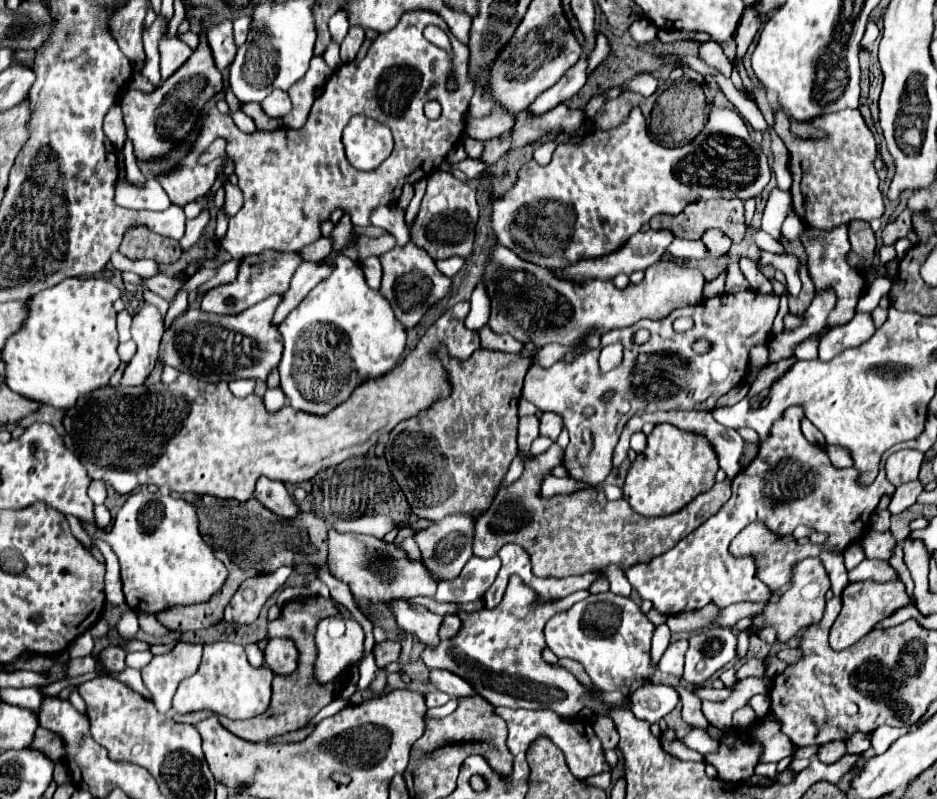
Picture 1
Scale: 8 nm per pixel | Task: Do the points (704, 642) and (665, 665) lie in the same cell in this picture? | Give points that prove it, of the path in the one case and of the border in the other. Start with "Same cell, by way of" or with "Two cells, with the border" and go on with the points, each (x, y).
Two cells, with the border (682, 677), (685, 664), (685, 655), (689, 646), (688, 637)

